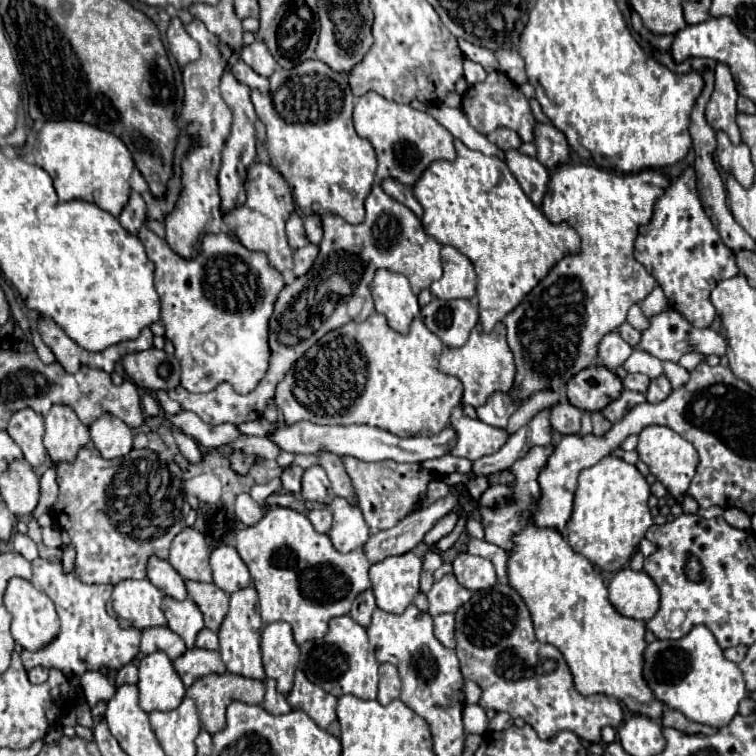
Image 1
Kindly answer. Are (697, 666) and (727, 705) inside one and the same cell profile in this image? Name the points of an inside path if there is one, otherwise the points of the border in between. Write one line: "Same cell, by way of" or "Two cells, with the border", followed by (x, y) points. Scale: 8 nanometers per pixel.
Same cell, by way of (716, 687)

